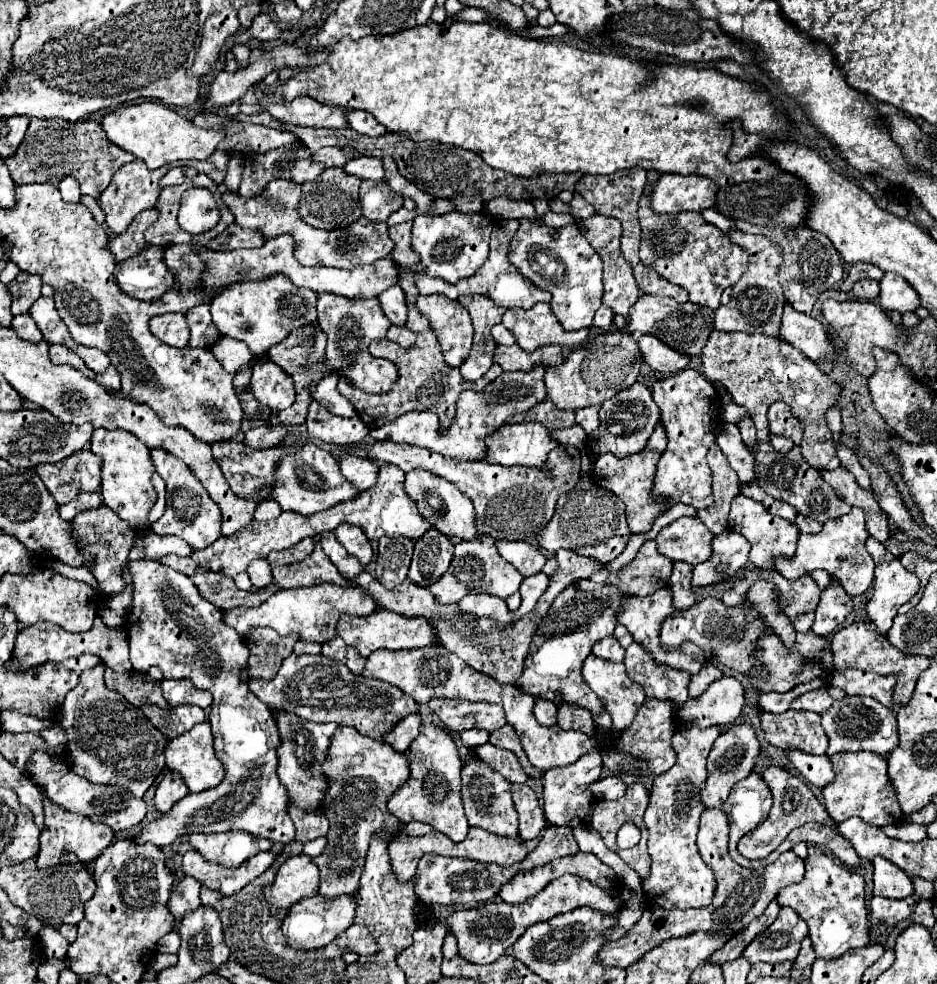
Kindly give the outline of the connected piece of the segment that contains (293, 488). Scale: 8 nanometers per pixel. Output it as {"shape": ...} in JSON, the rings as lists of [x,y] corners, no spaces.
{"shape":[[[314,443],[296,445],[294,453],[284,455],[276,463],[272,499],[284,511],[310,515],[310,513],[330,509],[332,505],[340,503],[340,501],[348,501],[348,499],[352,499],[356,495],[358,495],[358,491],[348,481],[344,481],[344,477],[340,475],[340,469],[336,465],[336,457],[330,451],[326,451],[326,449],[322,449],[322,447],[314,445]]]}

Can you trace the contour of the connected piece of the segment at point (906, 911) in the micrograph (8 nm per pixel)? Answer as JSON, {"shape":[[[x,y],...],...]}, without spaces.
{"shape":[[[872,897],[870,901],[870,943],[874,943],[874,931],[882,927],[894,927],[898,921],[906,919],[914,909],[914,897],[906,899],[888,899],[888,897]]]}

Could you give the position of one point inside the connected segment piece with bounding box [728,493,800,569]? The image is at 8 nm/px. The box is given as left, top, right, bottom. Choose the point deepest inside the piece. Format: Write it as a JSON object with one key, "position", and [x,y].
{"position":[771,537]}

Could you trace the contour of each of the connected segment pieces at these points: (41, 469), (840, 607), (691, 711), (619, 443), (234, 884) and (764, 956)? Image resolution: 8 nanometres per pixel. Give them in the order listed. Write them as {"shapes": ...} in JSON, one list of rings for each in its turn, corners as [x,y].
{"shapes":[[[[82,449],[58,463],[40,463],[36,473],[44,481],[58,505],[66,505],[80,493],[98,491],[102,461],[92,451]]],[[[832,577],[830,585],[826,589],[822,589],[820,593],[820,603],[816,607],[816,619],[812,625],[812,631],[826,637],[832,635],[844,621],[846,617],[852,613],[854,609],[854,601],[852,597],[844,591],[842,583]]],[[[722,677],[714,681],[706,693],[688,699],[684,705],[672,701],[672,719],[676,729],[732,723],[744,707],[744,689],[736,677]]],[[[634,383],[622,389],[616,397],[602,403],[600,427],[588,435],[588,447],[596,455],[614,453],[616,457],[628,457],[644,449],[650,433],[658,425],[658,419],[660,419],[660,411],[656,409],[650,389],[644,383]]],[[[190,849],[182,859],[182,871],[184,875],[194,877],[200,885],[230,897],[232,893],[238,893],[242,887],[254,881],[258,875],[262,875],[274,863],[274,859],[276,855],[266,851],[248,859],[238,869],[220,869],[218,865],[208,865],[208,861],[200,859],[200,853]]],[[[782,907],[776,921],[754,937],[752,945],[742,951],[748,963],[780,963],[786,959],[796,959],[800,941],[808,935],[806,921],[792,909]]]]}

